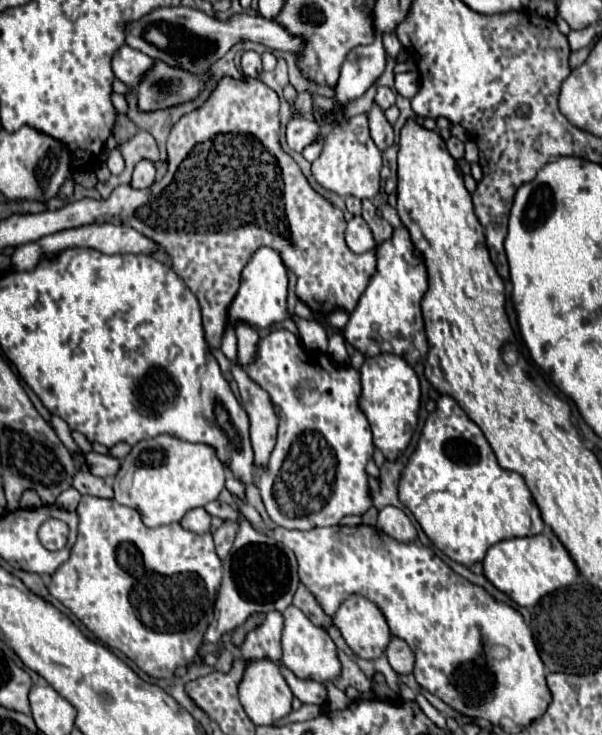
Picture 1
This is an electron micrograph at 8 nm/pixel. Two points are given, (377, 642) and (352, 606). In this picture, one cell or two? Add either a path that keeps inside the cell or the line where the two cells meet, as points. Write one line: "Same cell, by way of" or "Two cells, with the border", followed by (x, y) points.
Same cell, by way of (375, 627)

